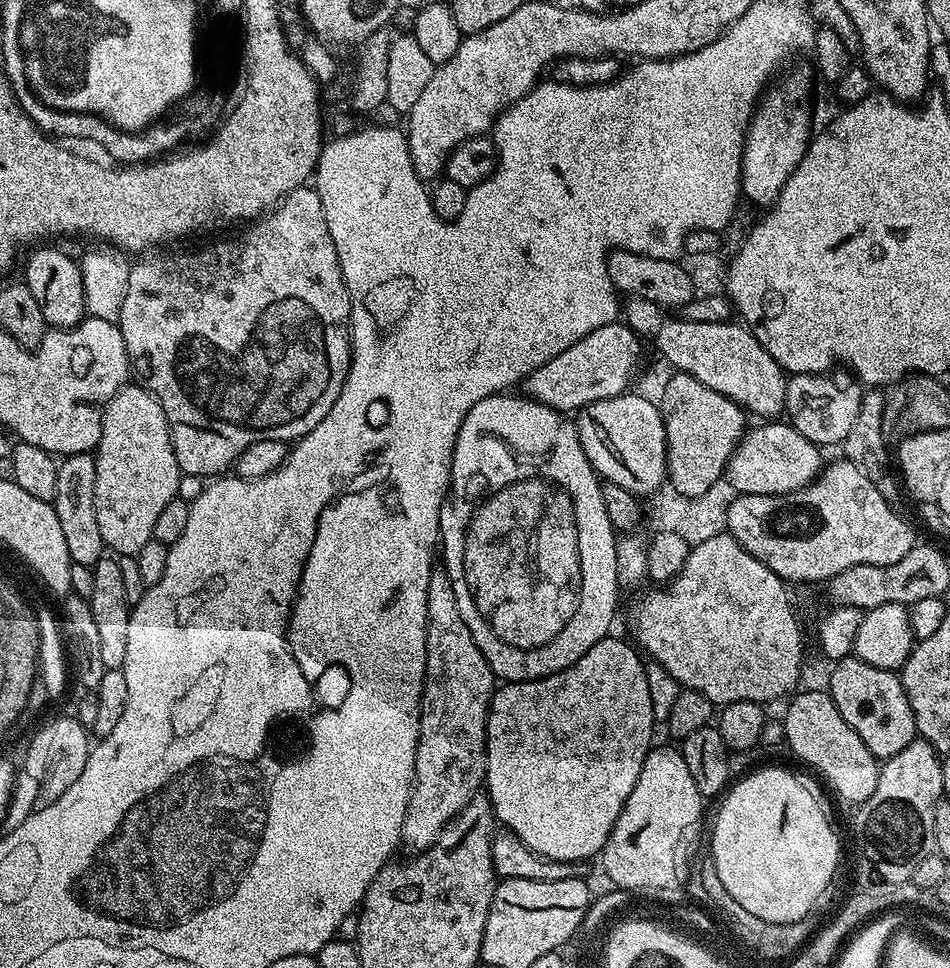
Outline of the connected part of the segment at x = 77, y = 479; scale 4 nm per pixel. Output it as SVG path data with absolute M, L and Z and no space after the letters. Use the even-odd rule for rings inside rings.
M87 452L65 456L59 461L54 507L58 522L62 524L62 535L66 538L66 550L73 564L81 564L87 568L97 564L106 552L104 539L98 531L98 518L94 514L95 477L96 461Z

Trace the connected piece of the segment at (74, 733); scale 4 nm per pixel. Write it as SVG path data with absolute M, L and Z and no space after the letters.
M75 715L60 716L49 724L44 724L32 736L28 744L28 768L36 779L36 797L32 800L33 809L50 806L50 802L58 802L74 782L86 770L86 762L90 751L90 732L76 720Z

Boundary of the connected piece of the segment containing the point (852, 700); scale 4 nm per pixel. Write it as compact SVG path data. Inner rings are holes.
M854 654L835 661L831 668L826 691L834 706L838 706L838 714L842 714L846 726L850 726L854 734L862 738L866 750L870 750L877 761L888 760L898 754L898 750L910 746L910 742L917 739L914 710L910 710L906 690L895 671L870 666Z

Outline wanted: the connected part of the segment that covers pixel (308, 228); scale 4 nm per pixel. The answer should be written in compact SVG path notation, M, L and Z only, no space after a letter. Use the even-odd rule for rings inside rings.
M315 187L296 188L286 194L275 208L241 228L244 229L237 236L220 240L217 244L208 244L205 248L196 248L193 252L156 250L151 254L141 255L137 259L140 261L136 265L133 263L128 269L126 298L122 298L122 310L118 317L122 342L126 342L128 367L135 383L145 388L162 406L170 430L172 449L185 477L219 477L227 473L224 471L227 468L229 471L235 465L238 454L242 454L242 450L246 450L246 446L254 442L295 442L310 430L314 430L314 426L318 426L318 422L322 422L322 418L330 414L348 377L348 368L352 365L352 299L342 278L338 250L334 250L334 238L330 238L330 226L326 226L326 210L322 210L322 198L316 193Z

